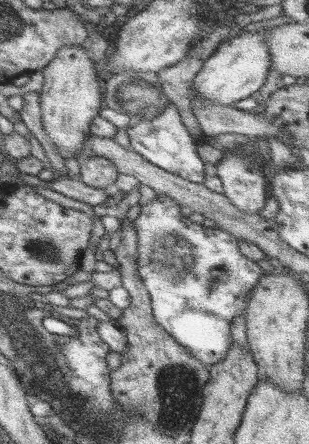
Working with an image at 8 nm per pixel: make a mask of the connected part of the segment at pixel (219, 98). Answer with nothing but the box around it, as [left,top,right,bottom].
[195,29,271,106]

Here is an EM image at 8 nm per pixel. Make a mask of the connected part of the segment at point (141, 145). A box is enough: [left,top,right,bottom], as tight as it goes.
[127,102,206,184]

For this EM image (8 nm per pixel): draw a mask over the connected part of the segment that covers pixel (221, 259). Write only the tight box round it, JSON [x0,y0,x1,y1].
[132,193,265,368]

